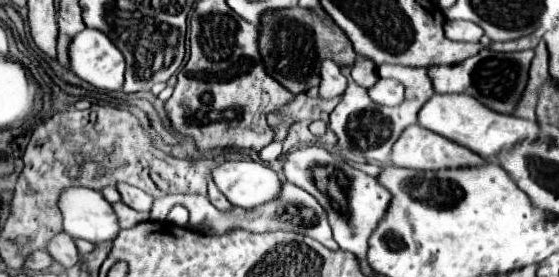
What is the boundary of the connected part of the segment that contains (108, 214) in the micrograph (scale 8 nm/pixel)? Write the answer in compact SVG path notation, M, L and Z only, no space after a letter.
M68 188L60 196L64 232L94 244L112 242L120 234L120 220L112 204L96 190Z

